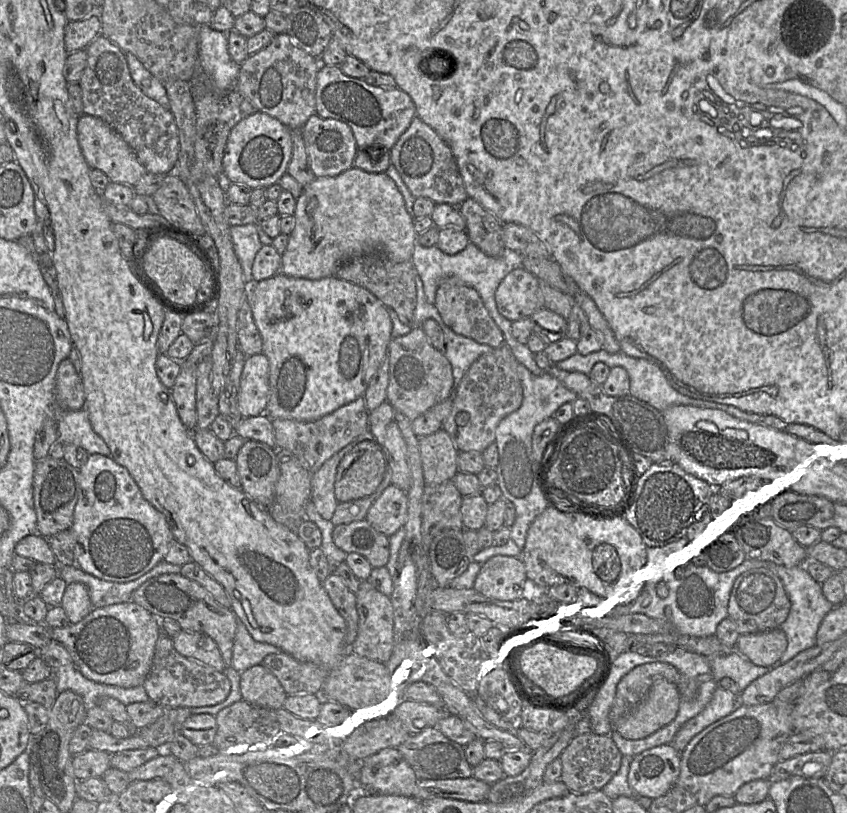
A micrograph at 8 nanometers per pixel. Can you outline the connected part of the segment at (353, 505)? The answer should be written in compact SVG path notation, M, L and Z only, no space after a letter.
M387 464L384 478L376 491L370 496L349 502L338 502L331 522L334 526L349 524L366 519L369 508L382 495L391 480L392 471Z

